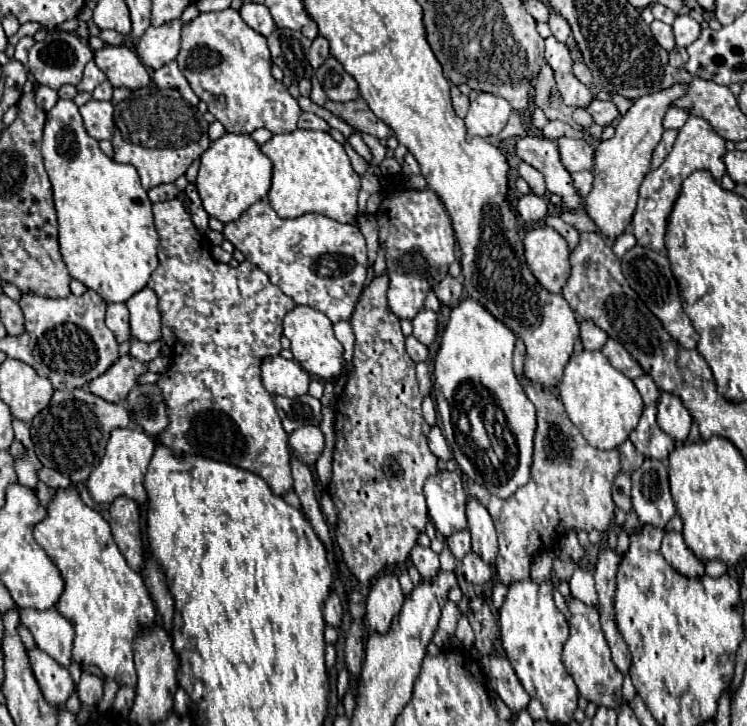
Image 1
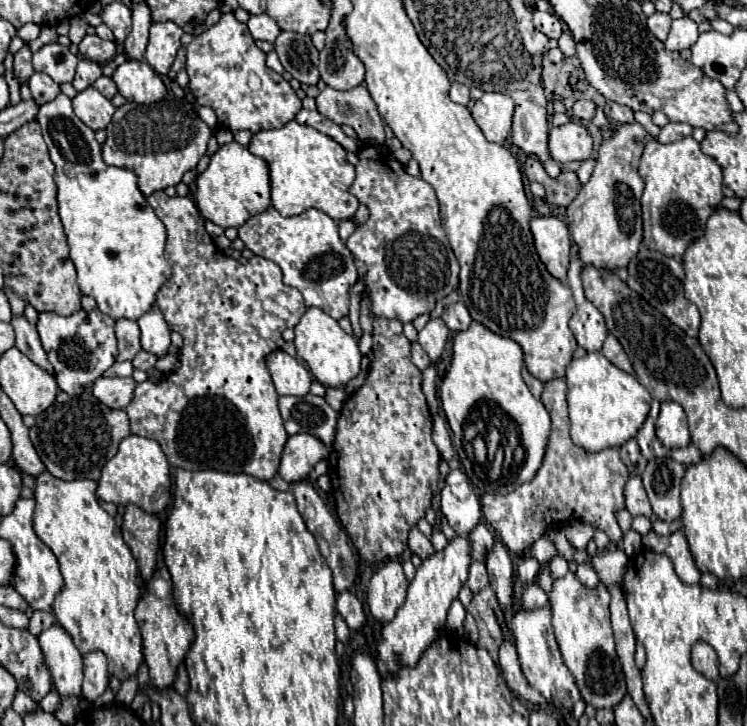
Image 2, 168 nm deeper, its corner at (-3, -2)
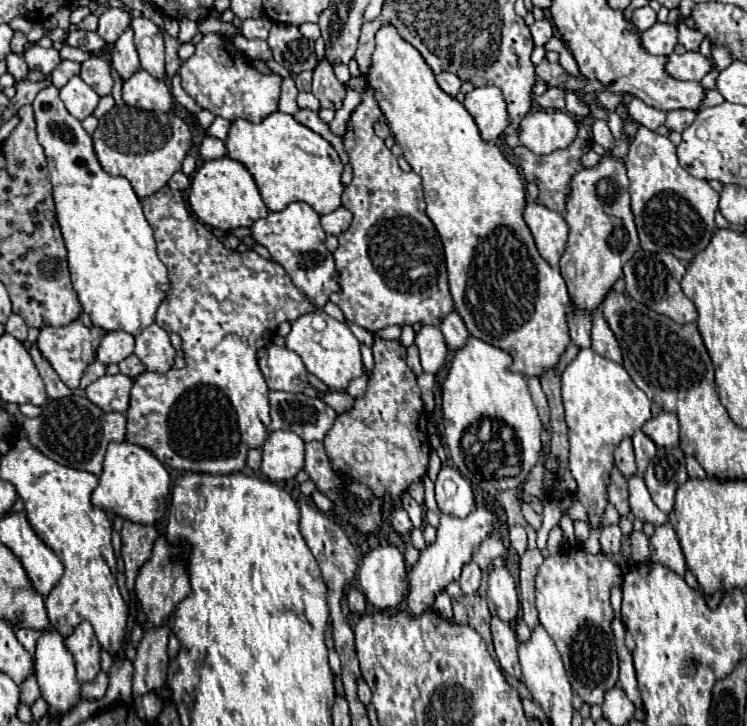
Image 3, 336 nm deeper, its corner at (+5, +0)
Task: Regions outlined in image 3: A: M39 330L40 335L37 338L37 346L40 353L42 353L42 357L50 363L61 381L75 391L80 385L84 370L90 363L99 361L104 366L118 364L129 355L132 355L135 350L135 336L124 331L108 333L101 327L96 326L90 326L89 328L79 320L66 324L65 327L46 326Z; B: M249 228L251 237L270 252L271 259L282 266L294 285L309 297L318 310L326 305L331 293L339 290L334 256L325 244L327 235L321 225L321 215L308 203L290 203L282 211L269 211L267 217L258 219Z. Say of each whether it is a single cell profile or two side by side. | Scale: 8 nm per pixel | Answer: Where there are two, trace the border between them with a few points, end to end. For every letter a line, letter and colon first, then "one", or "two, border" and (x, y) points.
A: two, border (106, 331), (95, 350), (95, 358), (97, 360)
B: one

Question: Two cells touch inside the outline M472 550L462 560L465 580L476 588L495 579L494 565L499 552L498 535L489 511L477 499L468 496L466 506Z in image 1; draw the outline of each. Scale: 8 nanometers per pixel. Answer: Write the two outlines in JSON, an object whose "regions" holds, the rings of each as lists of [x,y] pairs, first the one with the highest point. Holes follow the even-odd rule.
{"regions":[[[[468,496],[466,506],[468,531],[471,534],[472,550],[486,563],[494,566],[499,552],[498,535],[489,511],[477,499]]],[[[473,550],[467,553],[465,558],[463,558],[462,571],[465,580],[473,584],[476,588],[481,588],[487,582],[495,579],[494,566],[486,563],[486,561],[481,558],[480,555],[476,555]]]]}

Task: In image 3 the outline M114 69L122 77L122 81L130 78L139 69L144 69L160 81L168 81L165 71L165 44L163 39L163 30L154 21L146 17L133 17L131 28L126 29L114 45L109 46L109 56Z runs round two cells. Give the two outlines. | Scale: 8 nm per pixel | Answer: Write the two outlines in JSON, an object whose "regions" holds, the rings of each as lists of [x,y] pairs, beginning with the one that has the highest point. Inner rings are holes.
{"regions":[[[[133,17],[134,44],[139,55],[141,69],[160,81],[168,81],[165,71],[165,44],[163,30],[146,17]]],[[[132,28],[126,29],[114,45],[109,46],[109,56],[114,69],[122,77],[122,81],[130,78],[141,69],[139,55],[134,44],[134,31]]]]}

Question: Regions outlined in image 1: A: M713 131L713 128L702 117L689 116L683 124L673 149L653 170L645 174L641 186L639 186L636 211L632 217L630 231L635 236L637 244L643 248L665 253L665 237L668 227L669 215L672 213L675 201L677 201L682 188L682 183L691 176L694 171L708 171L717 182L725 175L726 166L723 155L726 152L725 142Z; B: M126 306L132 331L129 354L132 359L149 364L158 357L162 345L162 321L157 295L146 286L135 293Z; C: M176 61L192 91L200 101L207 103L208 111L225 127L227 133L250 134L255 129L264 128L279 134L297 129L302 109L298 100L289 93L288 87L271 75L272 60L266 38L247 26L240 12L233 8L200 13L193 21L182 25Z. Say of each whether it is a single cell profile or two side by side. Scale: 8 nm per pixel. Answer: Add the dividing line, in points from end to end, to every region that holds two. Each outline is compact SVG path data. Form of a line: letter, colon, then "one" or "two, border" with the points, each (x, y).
A: one
B: two, border (132, 339), (136, 338), (142, 342), (161, 341)
C: one

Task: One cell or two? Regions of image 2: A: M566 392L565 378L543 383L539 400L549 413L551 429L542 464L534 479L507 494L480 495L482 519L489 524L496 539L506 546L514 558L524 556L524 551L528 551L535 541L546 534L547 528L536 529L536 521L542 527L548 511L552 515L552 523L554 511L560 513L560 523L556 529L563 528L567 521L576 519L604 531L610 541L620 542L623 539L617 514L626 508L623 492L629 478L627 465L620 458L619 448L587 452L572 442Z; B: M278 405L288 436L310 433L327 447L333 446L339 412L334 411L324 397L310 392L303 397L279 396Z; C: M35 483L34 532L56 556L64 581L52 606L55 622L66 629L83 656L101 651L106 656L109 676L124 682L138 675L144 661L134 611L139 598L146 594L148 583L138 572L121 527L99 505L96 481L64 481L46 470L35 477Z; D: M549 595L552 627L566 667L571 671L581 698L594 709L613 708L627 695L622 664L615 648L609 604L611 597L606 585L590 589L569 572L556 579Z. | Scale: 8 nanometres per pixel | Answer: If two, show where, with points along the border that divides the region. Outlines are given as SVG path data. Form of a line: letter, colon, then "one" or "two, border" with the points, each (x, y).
A: one
B: one
C: one
D: one

